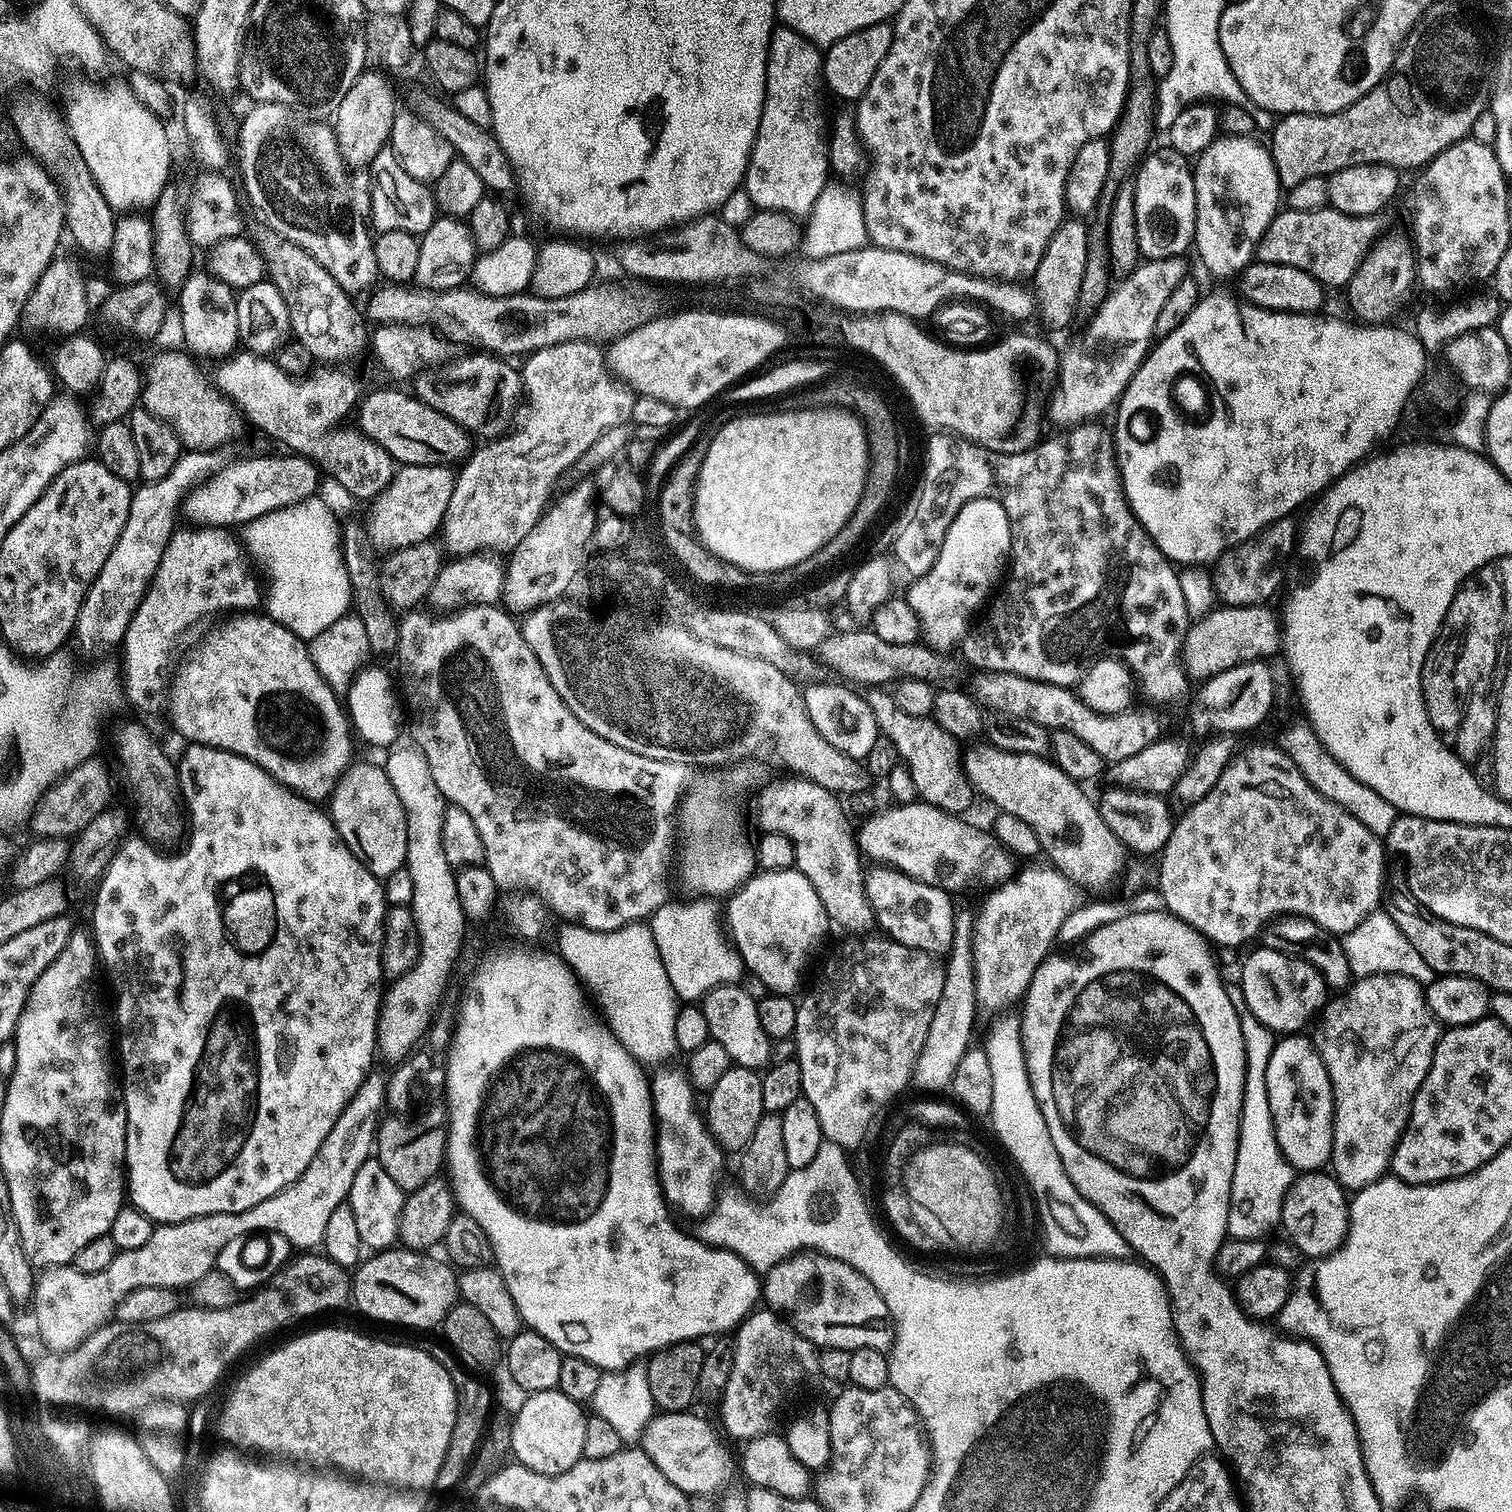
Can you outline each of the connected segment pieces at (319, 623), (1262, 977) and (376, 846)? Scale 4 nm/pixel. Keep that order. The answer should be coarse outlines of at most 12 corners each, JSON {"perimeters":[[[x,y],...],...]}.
{"perimeters":[[[311,496],[251,520],[267,615],[305,642],[353,599],[342,524]],[[1257,947],[1240,968],[1248,1016],[1296,1034],[1325,1003],[1302,958]],[[357,763],[330,815],[378,878],[408,862],[408,822],[383,767]]]}

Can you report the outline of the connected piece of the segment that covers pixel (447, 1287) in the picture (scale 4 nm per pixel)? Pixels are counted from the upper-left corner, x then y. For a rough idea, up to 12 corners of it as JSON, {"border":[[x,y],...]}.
{"border":[[377,1251],[351,1295],[372,1320],[436,1328],[458,1303],[447,1263]]}

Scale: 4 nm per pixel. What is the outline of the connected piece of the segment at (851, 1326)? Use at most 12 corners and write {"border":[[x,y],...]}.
{"border":[[793,1254],[769,1305],[821,1349],[887,1353],[898,1332],[851,1264]]}

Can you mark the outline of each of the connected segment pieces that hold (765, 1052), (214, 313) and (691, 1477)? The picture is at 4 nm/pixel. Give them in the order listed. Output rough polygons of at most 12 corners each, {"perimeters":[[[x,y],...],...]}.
{"perimeters":[[[719,984],[702,1007],[711,1039],[733,1065],[769,1067],[773,1041],[758,1000]],[[196,270],[180,295],[183,347],[227,358],[240,344],[237,293]],[[691,1411],[653,1415],[643,1451],[685,1496],[715,1497],[738,1460]]]}

